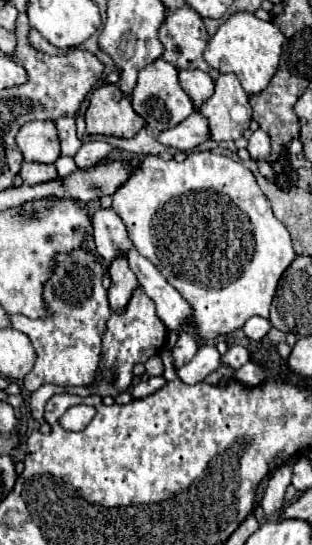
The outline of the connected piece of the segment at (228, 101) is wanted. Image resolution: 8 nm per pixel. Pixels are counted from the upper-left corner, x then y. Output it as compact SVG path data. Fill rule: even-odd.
M219 74L219 78L215 80L213 96L203 102L203 106L199 106L199 112L209 120L211 140L237 140L239 136L243 136L251 122L249 94L243 90L235 74ZM235 102L245 108L245 120L241 122L231 118L231 108Z

